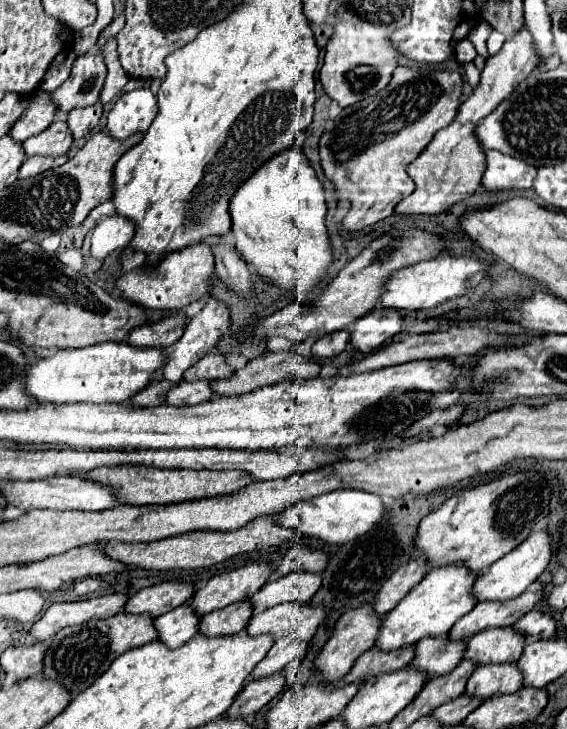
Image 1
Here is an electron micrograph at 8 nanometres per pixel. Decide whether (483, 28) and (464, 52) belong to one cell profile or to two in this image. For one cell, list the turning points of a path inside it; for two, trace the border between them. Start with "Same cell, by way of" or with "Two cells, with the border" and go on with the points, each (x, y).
Two cells, with the border (467, 38), (474, 45), (477, 55)

